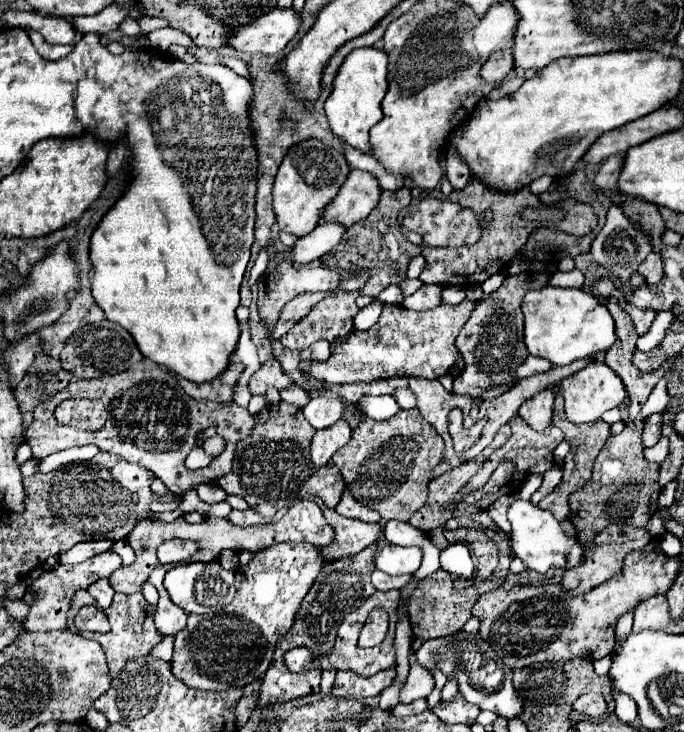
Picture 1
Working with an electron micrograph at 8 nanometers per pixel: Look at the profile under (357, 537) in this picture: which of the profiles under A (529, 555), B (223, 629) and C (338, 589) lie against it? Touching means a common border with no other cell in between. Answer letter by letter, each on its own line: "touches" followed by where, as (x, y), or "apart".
A: apart
B: touches (319, 555)
C: touches (350, 557)

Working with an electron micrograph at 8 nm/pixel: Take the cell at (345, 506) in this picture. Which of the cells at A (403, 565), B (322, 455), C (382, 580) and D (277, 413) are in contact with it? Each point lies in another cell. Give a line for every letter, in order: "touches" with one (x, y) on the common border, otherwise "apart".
A: apart
B: apart
C: apart
D: touches (340, 498)

